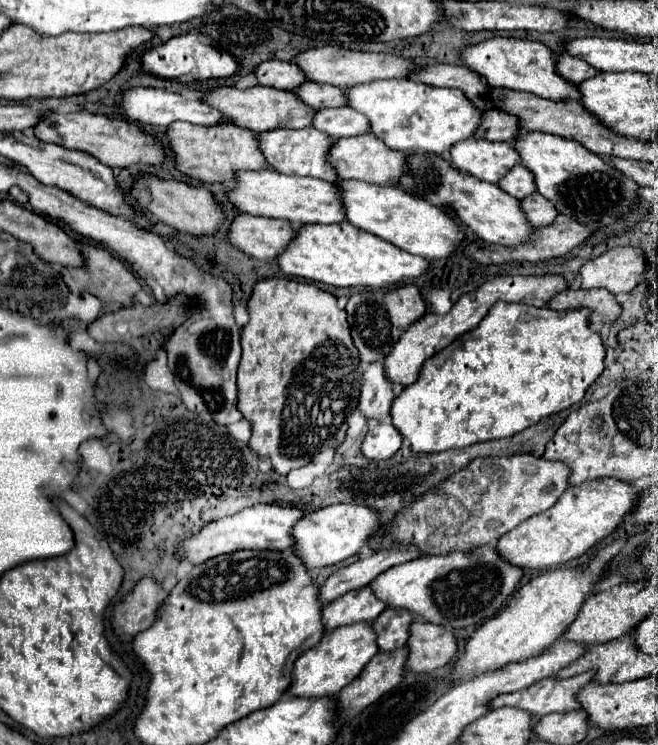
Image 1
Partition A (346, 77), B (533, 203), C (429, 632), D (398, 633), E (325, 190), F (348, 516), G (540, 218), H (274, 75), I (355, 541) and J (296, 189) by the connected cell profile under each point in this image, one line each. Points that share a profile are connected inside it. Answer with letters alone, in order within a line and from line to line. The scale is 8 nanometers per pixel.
A
B G
C
D
E J
F I
H

